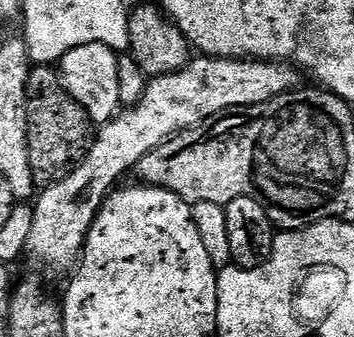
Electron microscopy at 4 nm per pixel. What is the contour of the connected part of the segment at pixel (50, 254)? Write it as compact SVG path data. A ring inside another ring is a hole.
M202 54L191 59L190 63L184 65L178 72L153 77L147 83L144 94L138 99L137 104L129 105L125 110L119 111L113 120L109 120L97 129L88 154L75 166L74 172L68 174L68 178L56 182L51 188L42 188L37 193L32 204L34 210L32 234L28 234L26 243L28 256L39 260L44 267L51 268L54 272L62 272L70 267L73 269L76 261L81 257L86 236L90 233L90 227L94 225L94 219L98 217L98 209L102 207L102 201L110 195L112 189L119 183L117 180L129 168L130 171L137 169L142 158L152 150L156 150L156 146L172 139L179 132L198 127L209 116L218 116L221 112L229 112L231 108L247 108L253 104L268 102L272 98L283 96L285 92L295 91L299 87L298 76L300 77L299 69L286 62L219 58Z

